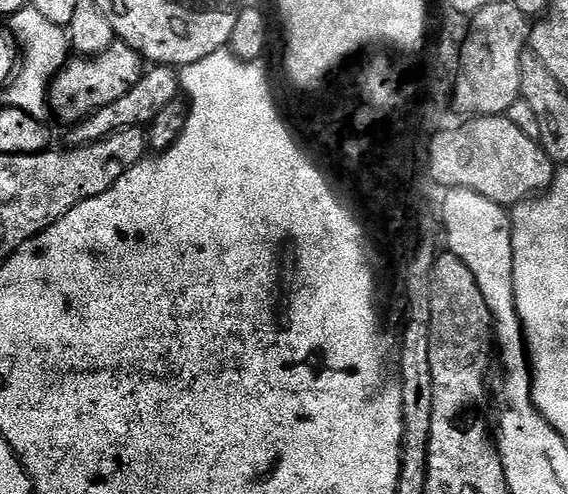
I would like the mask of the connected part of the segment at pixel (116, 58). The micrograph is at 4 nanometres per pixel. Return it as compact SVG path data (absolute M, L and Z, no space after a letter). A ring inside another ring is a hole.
M122 43L111 45L96 57L72 56L50 84L50 112L57 120L64 121L64 126L76 125L97 110L109 107L109 103L121 99L125 91L140 81L144 72L144 57Z

